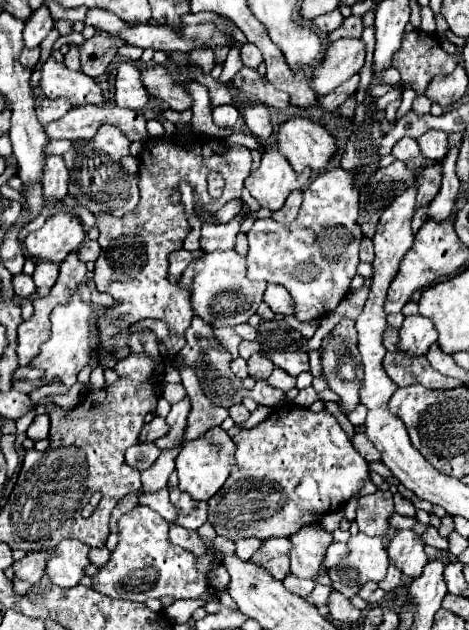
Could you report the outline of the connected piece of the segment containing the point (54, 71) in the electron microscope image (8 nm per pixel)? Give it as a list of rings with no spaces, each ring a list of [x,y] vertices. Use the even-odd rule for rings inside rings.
[[[49,57],[43,65],[43,77],[39,85],[49,99],[65,97],[71,107],[105,105],[103,91],[95,79],[87,77],[81,71],[69,71],[63,63],[57,63],[53,57]]]

